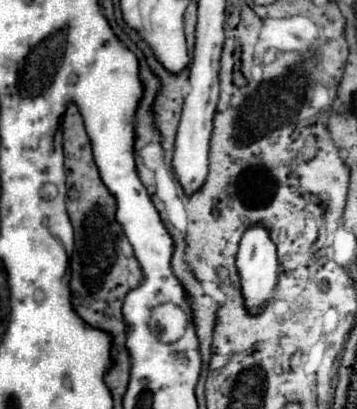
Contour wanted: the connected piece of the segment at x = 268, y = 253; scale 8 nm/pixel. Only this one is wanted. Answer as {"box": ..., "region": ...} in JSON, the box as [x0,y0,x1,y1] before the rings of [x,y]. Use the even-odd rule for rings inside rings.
{"box":[237,223,279,311],"region":[[[257,223],[245,229],[241,243],[239,243],[239,251],[237,251],[237,269],[239,269],[241,291],[247,301],[247,307],[251,311],[257,311],[263,305],[263,301],[267,301],[273,295],[273,289],[277,285],[277,273],[279,273],[277,245],[273,243],[265,225]]]}

